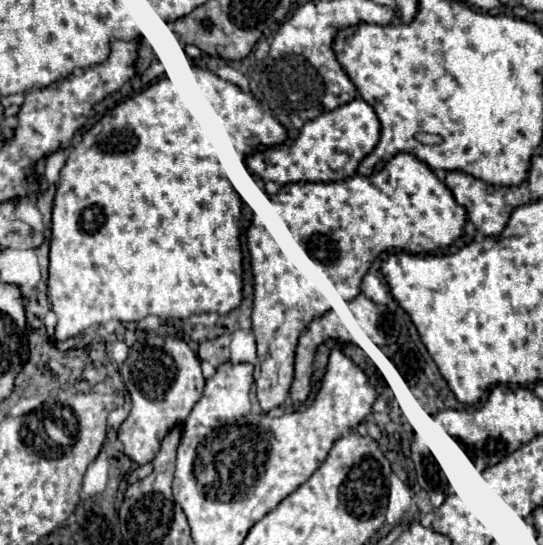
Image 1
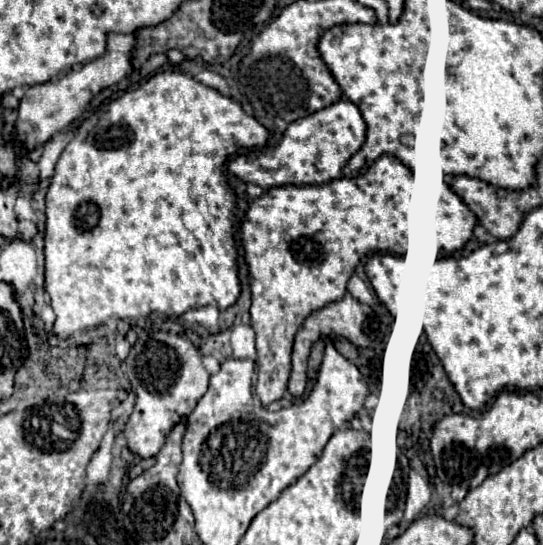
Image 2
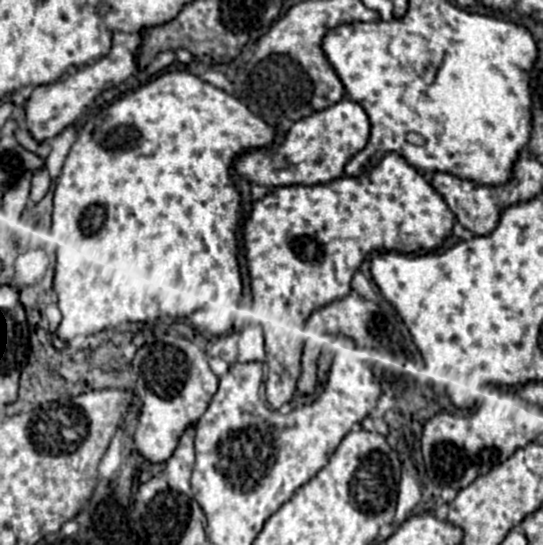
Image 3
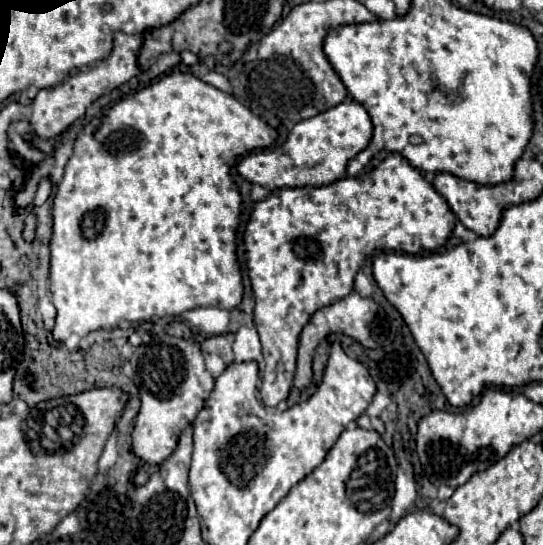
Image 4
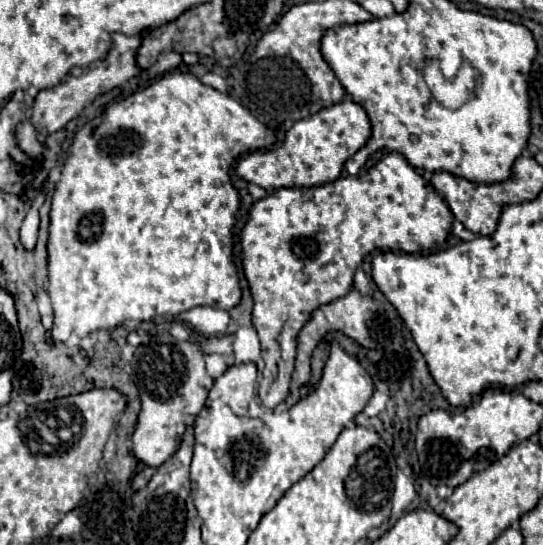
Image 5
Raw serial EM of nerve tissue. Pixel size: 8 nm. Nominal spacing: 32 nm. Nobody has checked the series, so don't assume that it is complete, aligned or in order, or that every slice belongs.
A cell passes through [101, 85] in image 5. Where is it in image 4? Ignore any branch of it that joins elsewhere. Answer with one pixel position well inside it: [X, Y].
[54, 109]

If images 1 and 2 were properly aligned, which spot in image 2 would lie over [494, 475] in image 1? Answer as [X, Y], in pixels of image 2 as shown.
[496, 484]

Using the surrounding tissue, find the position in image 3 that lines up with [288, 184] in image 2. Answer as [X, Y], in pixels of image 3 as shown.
[293, 184]

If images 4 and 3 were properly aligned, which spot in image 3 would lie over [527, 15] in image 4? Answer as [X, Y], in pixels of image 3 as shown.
[524, 14]

